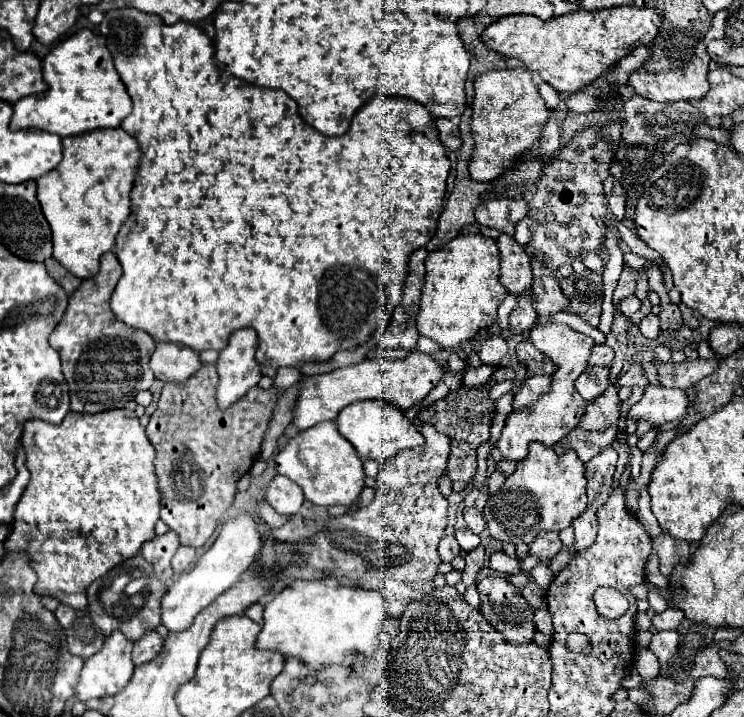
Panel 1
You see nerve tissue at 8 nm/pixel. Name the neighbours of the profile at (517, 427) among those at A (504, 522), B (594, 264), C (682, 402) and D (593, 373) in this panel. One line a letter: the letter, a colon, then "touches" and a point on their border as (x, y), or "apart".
A: touches (528, 448)
B: apart
C: apart
D: touches (575, 387)

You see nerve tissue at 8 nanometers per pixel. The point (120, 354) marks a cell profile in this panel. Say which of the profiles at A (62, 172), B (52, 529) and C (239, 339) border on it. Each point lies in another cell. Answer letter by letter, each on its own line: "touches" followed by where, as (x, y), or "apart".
A: touches (99, 265)
B: touches (96, 412)
C: apart

